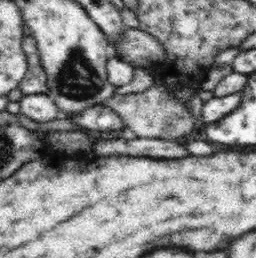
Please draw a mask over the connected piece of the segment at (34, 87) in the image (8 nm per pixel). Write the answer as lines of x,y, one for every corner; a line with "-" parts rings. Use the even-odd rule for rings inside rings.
25,35
21,43
28,62
27,74
20,80
19,89
23,95
48,94
46,72
40,61
37,43
31,36

